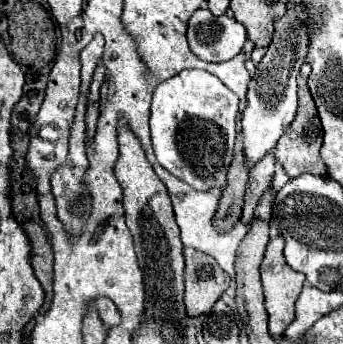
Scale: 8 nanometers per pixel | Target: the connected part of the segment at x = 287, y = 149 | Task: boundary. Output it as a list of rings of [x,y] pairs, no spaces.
[[[304,63],[302,69],[300,69],[300,75],[298,75],[298,99],[300,99],[300,105],[298,105],[296,117],[290,123],[290,127],[286,129],[286,133],[282,135],[282,139],[278,141],[278,147],[276,147],[276,159],[284,165],[284,171],[290,177],[298,177],[298,175],[304,175],[304,173],[326,175],[326,165],[322,165],[322,159],[320,159],[322,127],[320,127],[320,119],[318,119],[318,113],[316,113],[314,99],[312,99],[312,95],[308,91],[308,83],[306,83],[308,75],[310,75],[310,65]]]

